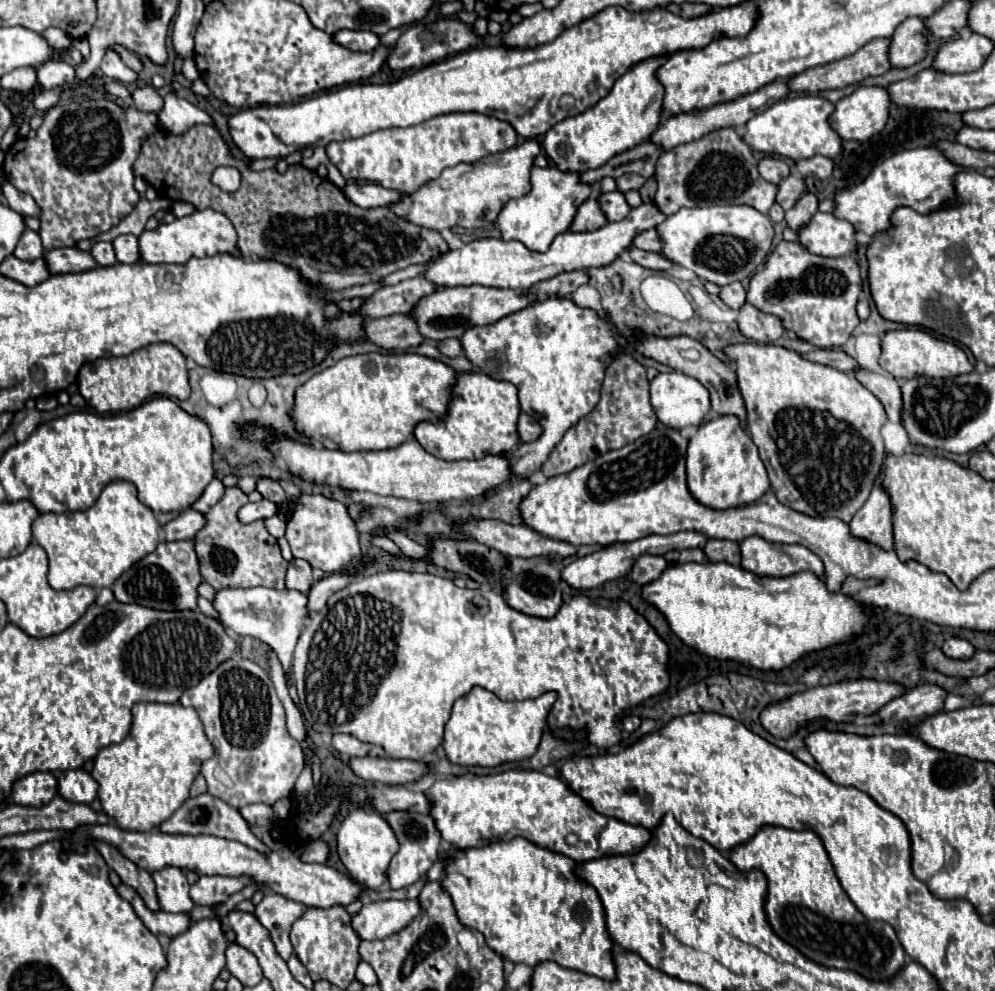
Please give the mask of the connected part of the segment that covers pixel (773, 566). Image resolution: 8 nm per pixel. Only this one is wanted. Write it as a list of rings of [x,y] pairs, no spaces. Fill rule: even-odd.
[[[754,535],[740,543],[740,553],[742,567],[762,577],[788,577],[800,571],[812,571],[824,577],[820,557],[798,543],[768,543]]]

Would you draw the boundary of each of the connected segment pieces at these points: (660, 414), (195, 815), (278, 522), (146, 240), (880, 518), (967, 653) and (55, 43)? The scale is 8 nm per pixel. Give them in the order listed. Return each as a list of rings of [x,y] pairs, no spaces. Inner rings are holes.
[[[670,371],[670,373],[658,373],[650,381],[650,405],[660,423],[672,429],[684,429],[690,425],[700,425],[704,421],[710,409],[710,397],[706,387],[702,387],[702,383],[696,381],[694,377],[684,375],[680,371]]]
[[[202,793],[198,797],[186,799],[180,805],[180,809],[170,819],[166,819],[160,825],[160,831],[162,833],[180,833],[180,835],[216,835],[216,837],[240,841],[240,843],[248,845],[250,849],[254,849],[254,851],[258,851],[262,855],[268,855],[270,853],[270,849],[250,831],[248,823],[242,819],[242,815],[238,813],[238,809],[230,807],[228,803],[222,803],[222,799],[212,797],[210,793]]]
[[[276,515],[274,519],[266,519],[266,527],[268,527],[268,531],[270,531],[276,539],[284,537],[284,533],[286,533],[286,521],[282,521],[278,515]]]
[[[214,209],[196,211],[188,217],[174,219],[170,223],[160,223],[156,229],[144,229],[138,235],[140,257],[144,263],[178,263],[184,265],[190,257],[208,257],[216,253],[230,253],[238,255],[236,249],[236,231],[230,219]]]
[[[874,487],[862,509],[850,521],[850,533],[862,541],[878,545],[884,551],[894,547],[892,543],[892,507],[882,487]]]
[[[952,637],[948,641],[944,641],[942,645],[942,653],[950,659],[970,659],[974,655],[974,647],[966,641],[966,639],[958,639]]]
[[[50,27],[50,29],[46,29],[42,35],[48,39],[48,43],[50,43],[54,49],[62,49],[62,47],[68,47],[68,45],[70,45],[70,37],[68,37],[62,29]]]

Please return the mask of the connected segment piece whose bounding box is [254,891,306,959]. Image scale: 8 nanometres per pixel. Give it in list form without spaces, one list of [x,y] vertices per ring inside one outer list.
[[[266,891],[264,899],[256,905],[254,915],[262,923],[262,927],[268,929],[270,939],[274,941],[274,947],[282,959],[288,959],[292,955],[290,927],[304,911],[306,907],[302,903],[286,899],[284,895],[272,891]]]

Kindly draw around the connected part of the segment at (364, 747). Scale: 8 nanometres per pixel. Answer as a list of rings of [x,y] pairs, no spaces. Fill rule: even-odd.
[[[334,735],[332,743],[336,747],[338,753],[348,755],[348,757],[364,757],[364,755],[372,755],[372,757],[386,757],[384,749],[372,743],[362,743],[352,735]]]

